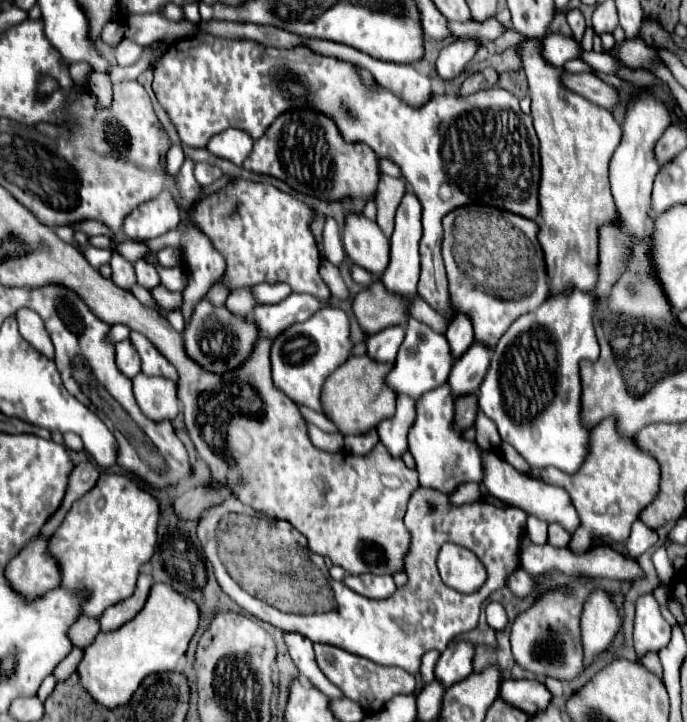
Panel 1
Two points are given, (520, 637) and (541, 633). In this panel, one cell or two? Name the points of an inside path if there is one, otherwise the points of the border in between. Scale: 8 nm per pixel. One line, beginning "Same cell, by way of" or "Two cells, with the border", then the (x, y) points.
Same cell, by way of (530, 635)

